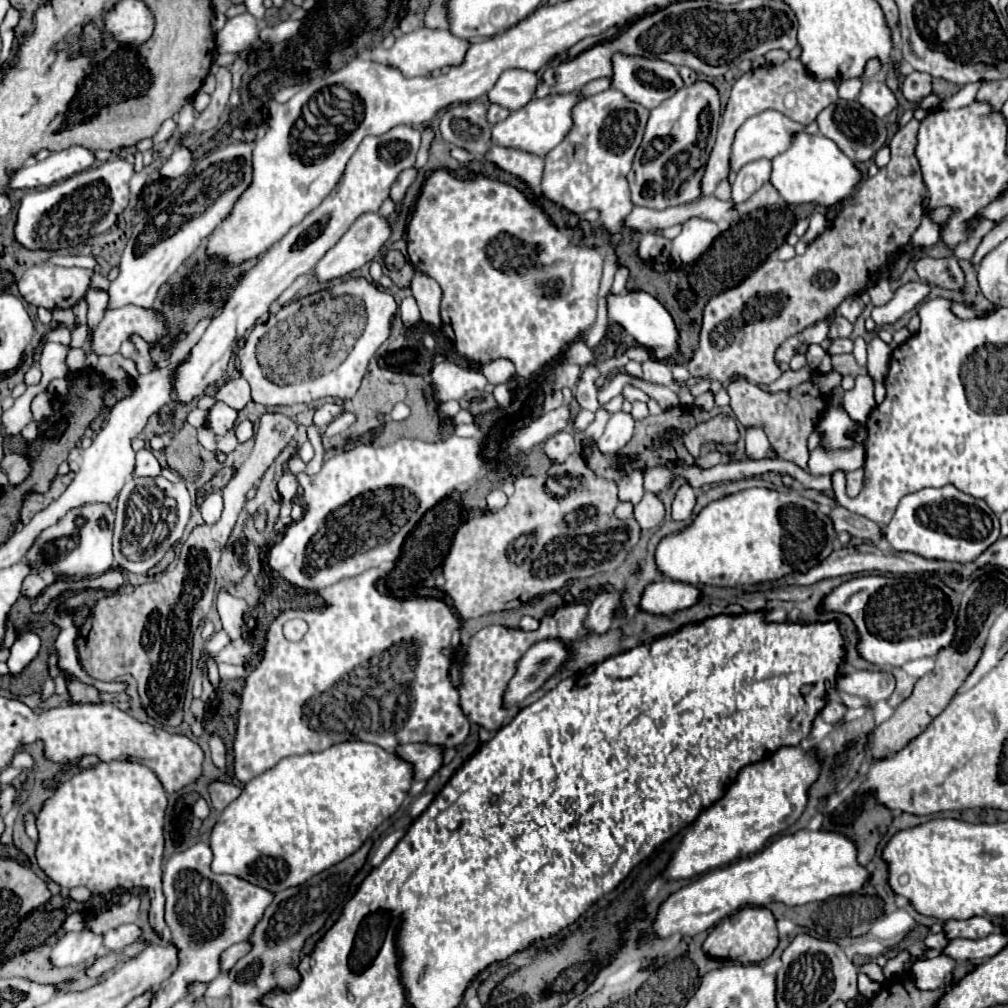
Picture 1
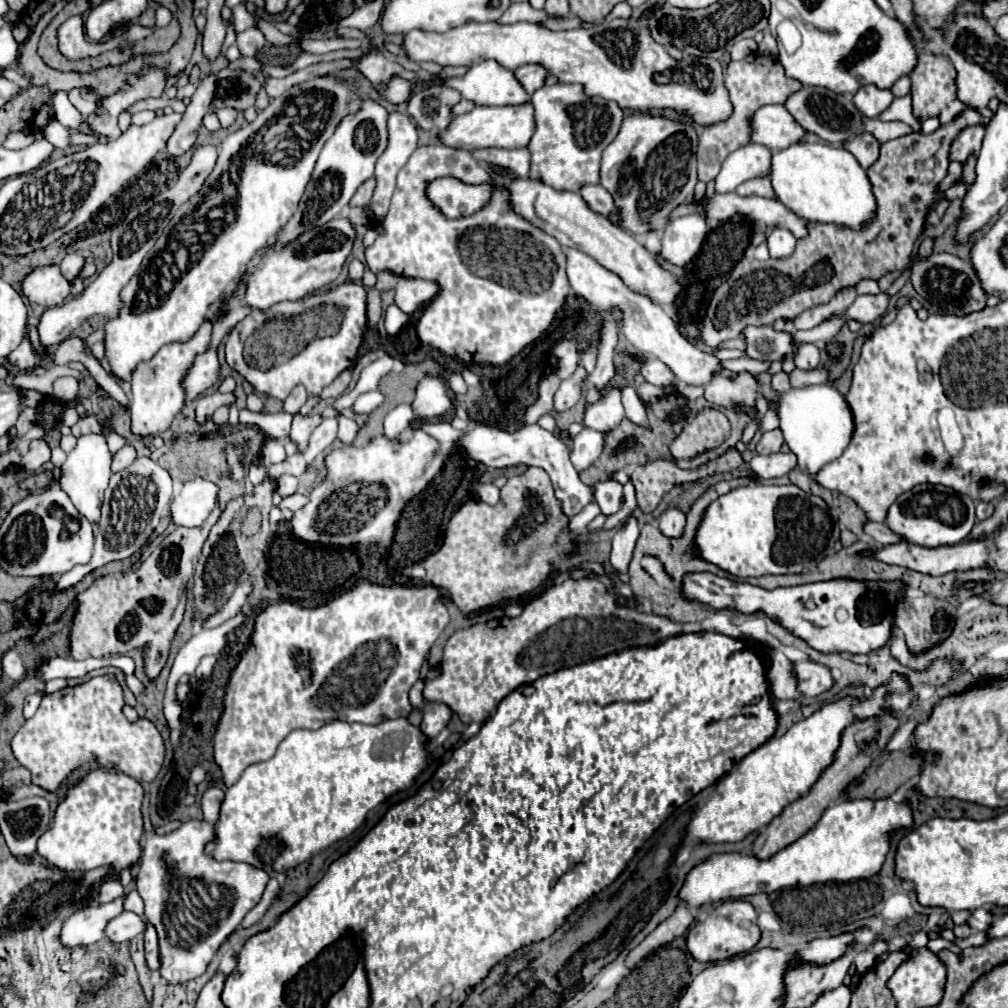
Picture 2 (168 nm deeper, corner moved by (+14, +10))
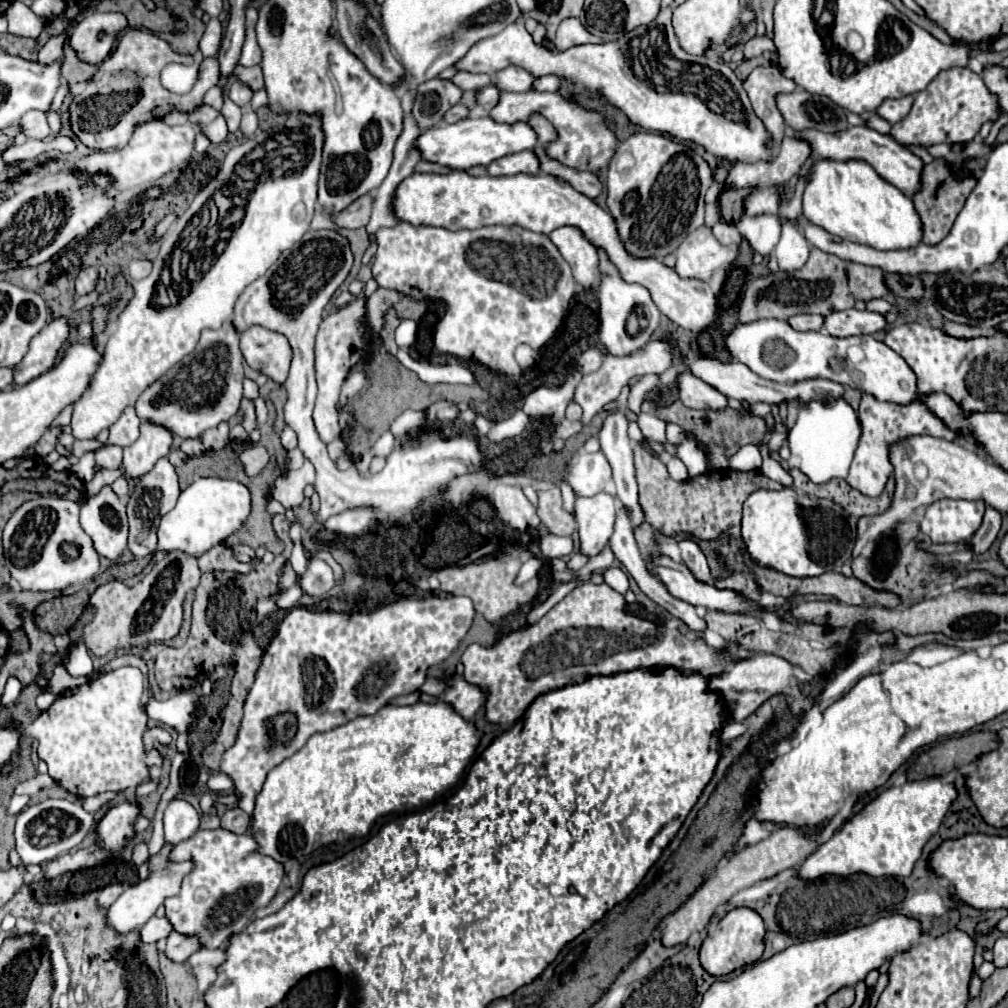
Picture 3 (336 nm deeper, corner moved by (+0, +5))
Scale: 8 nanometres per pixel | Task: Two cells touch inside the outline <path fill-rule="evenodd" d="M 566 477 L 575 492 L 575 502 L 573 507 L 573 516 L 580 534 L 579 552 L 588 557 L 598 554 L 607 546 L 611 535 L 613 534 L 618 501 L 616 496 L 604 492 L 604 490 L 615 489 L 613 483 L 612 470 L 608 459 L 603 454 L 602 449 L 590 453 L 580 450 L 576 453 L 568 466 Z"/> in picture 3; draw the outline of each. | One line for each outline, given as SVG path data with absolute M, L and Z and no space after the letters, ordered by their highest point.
M602 449L592 454L583 450L576 453L570 460L566 477L575 495L594 497L604 490L615 489L611 466Z
M607 492L594 497L575 495L573 516L580 534L581 554L591 557L607 546L613 534L617 507L616 496Z

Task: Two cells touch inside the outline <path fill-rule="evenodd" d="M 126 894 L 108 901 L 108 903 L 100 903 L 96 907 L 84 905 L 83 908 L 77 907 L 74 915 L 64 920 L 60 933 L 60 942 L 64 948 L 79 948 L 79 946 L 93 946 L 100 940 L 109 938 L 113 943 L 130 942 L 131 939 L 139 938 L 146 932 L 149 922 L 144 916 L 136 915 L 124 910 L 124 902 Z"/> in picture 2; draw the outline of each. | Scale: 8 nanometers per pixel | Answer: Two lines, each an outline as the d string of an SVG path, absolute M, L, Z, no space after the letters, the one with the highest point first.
M124 894L114 901L100 903L96 907L78 906L74 915L64 920L60 933L61 945L64 948L79 948L93 946L96 942L105 940L108 923L125 911L126 896Z
M123 911L106 926L106 937L113 943L130 942L131 939L142 937L148 925L144 916Z

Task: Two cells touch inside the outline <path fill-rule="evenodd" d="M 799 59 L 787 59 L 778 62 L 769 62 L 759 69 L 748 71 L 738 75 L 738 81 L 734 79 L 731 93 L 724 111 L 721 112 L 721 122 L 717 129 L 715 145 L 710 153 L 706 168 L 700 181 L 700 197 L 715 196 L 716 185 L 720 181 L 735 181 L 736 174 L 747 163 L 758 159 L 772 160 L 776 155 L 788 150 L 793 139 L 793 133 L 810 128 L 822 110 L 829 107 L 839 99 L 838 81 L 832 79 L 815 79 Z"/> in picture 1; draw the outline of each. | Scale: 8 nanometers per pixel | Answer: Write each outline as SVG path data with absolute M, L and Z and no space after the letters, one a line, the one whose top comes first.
M787 59L778 62L769 62L759 69L748 71L738 75L738 81L734 79L731 93L724 111L721 112L721 122L717 129L715 145L710 153L706 168L700 181L700 197L715 196L716 185L720 181L726 181L729 174L729 157L732 142L738 128L746 119L762 113L762 111L775 110L788 119L800 123L804 129L814 125L816 118L822 110L829 107L839 99L838 81L832 79L815 79L799 59Z
M775 110L762 111L762 113L746 119L742 126L738 128L738 131L736 131L734 142L732 142L729 157L729 174L726 179L735 181L736 174L747 163L758 161L758 159L772 160L776 155L782 154L788 150L788 146L793 139L793 133L803 129L800 123L788 119L786 115L782 115L782 113Z

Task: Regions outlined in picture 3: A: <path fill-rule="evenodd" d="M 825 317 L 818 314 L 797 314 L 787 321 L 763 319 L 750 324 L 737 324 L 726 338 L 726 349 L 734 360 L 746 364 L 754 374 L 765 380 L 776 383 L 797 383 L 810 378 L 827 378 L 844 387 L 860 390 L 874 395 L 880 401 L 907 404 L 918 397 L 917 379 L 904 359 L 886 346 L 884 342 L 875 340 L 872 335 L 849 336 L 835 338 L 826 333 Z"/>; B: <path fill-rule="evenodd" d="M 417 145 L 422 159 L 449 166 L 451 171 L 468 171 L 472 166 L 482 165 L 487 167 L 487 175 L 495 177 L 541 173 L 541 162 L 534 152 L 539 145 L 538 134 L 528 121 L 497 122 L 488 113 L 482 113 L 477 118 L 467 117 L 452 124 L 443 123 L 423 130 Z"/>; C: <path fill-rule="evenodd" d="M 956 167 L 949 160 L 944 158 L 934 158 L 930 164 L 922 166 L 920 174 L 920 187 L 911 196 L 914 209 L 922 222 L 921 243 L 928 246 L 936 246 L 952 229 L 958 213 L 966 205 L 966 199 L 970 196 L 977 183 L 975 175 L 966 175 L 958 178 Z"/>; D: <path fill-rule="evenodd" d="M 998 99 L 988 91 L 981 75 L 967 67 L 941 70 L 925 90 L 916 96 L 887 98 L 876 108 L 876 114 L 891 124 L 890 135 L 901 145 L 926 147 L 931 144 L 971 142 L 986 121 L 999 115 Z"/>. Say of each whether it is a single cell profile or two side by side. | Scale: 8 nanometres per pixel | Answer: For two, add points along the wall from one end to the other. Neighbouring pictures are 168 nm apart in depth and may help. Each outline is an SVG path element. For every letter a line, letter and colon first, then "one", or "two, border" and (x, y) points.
A: two, border (786, 321), (798, 330), (823, 331)
B: two, border (533, 150), (523, 149), (507, 153), (494, 159), (487, 167)
C: one
D: two, border (915, 96), (909, 112), (891, 124)

